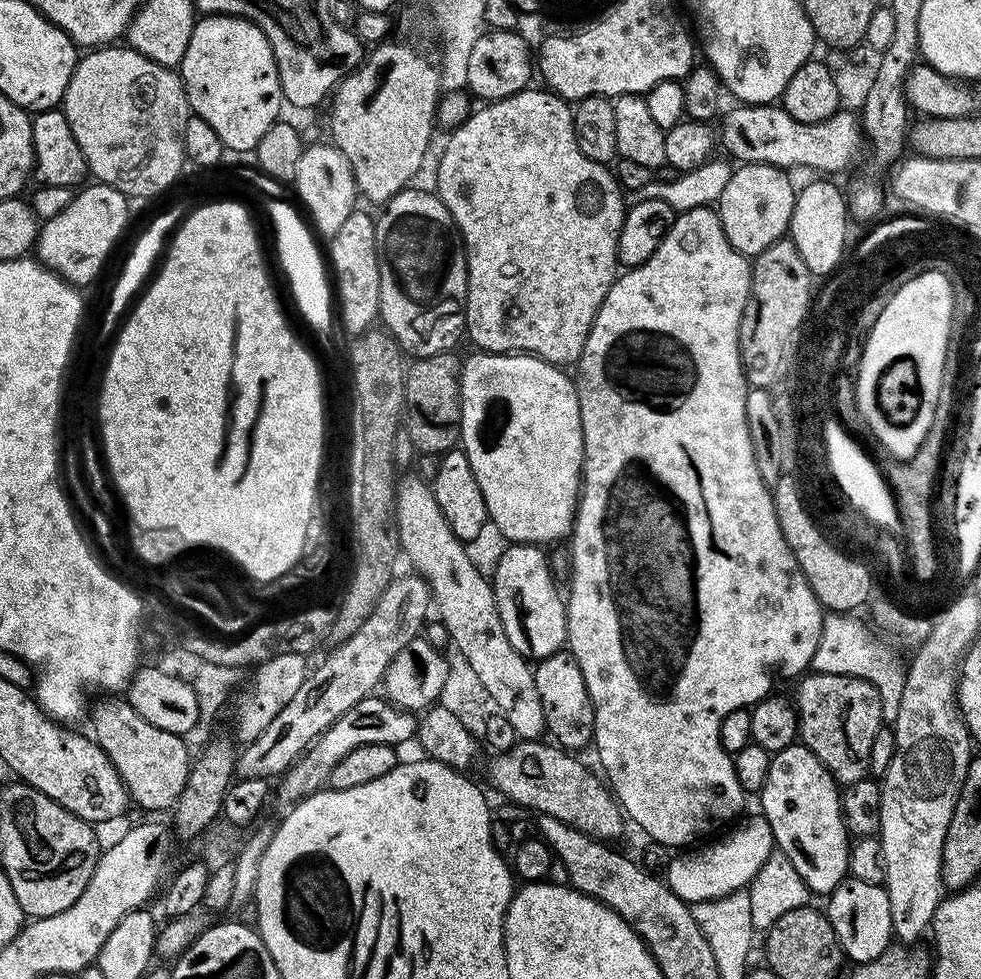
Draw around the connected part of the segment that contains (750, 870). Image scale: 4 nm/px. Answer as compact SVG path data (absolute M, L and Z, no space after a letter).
M756 814L753 820L739 824L728 830L733 832L725 831L721 840L713 839L708 842L713 844L705 843L703 846L673 855L676 857L669 862L668 876L666 875L669 890L688 905L692 905L703 900L720 899L732 892L747 889L755 875L762 870L763 864L773 854L774 841L770 822L763 814Z

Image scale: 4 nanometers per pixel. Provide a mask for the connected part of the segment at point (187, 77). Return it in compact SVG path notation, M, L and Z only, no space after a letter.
M205 15L197 19L194 30L190 34L190 46L186 46L186 54L178 66L180 81L188 95L189 109L198 118L206 118L206 122L222 138L227 151L256 151L263 135L270 130L273 123L281 119L280 79L278 66L274 62L274 54L270 50L270 42L258 26L237 16Z

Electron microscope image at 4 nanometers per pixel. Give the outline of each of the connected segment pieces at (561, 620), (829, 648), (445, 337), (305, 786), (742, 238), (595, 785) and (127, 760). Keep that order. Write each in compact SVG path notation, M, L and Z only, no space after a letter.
M515 542L509 543L507 547L496 564L496 573L491 573L490 576L490 583L496 591L496 605L502 618L502 630L506 630L506 638L510 638L510 646L514 646L518 654L522 654L529 661L539 662L565 647L568 639L566 600L562 592L556 589L554 569L549 557L547 555L544 557L543 547Z
M845 613L825 615L822 634L809 667L812 672L838 674L870 680L878 690L882 702L881 719L892 726L898 718L902 691L905 684L905 665L898 664L891 648L880 639L858 617Z
M406 187L393 196L376 220L379 319L412 358L456 348L456 339L465 331L464 299L468 293L468 259L454 218L435 191L416 187Z
M373 694L362 702L350 706L342 718L338 718L318 739L308 747L307 752L279 777L280 796L287 802L299 802L307 796L313 796L327 785L330 770L350 754L350 750L358 750L358 746L374 746L375 744L390 744L401 746L418 732L418 720L404 708L397 708L388 703L383 695Z
M741 163L733 171L726 190L722 190L722 198L718 202L722 230L726 230L726 238L730 238L730 246L734 246L734 250L738 250L743 256L754 258L774 242L789 235L797 189L792 188L792 180L788 176L791 175L785 169L775 168L769 164Z
M517 739L516 745L513 746L510 750L506 750L505 752L497 752L491 758L492 761L488 764L488 780L493 784L494 787L497 788L498 791L501 792L502 795L505 796L508 800L513 800L516 804L521 804L524 808L529 808L532 811L532 814L539 814L541 816L549 816L550 818L558 818L562 823L569 824L572 828L576 828L578 831L584 833L585 836L592 837L593 840L602 840L605 842L616 842L612 840L616 840L620 835L624 832L624 824L626 825L626 817L624 815L623 808L620 807L619 800L616 799L612 794L612 789L609 787L607 783L599 775L595 776L594 773L591 772L590 769L587 768L586 765L583 764L580 760L575 760L573 753L571 751L565 750L555 743L547 742L548 744L544 744L545 741L543 739L538 740L522 740Z
M100 698L90 708L91 735L118 770L128 788L131 803L148 812L175 808L192 772L194 756L188 753L183 735L159 729L146 722L124 698Z

